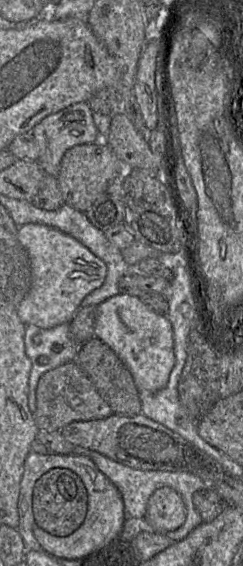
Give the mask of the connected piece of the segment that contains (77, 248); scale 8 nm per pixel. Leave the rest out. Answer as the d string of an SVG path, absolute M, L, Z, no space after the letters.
M44 224L18 227L17 238L29 256L31 268L30 289L17 305L18 316L25 325L43 329L69 323L85 296L104 283L106 264L72 236Z

